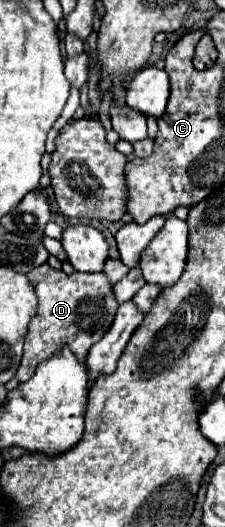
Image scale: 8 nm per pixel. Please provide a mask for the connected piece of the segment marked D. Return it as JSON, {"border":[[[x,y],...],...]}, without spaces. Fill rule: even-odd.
{"border":[[[42,264],[28,272],[28,280],[32,282],[38,294],[38,314],[34,316],[28,328],[28,336],[24,342],[24,356],[16,372],[16,378],[20,382],[28,382],[36,366],[52,358],[64,346],[68,346],[72,354],[80,362],[84,362],[90,348],[112,326],[112,320],[118,310],[114,288],[112,284],[108,284],[108,278],[104,272],[98,272],[98,274],[74,272],[72,276],[66,276],[62,270],[54,270],[48,264]]]}

